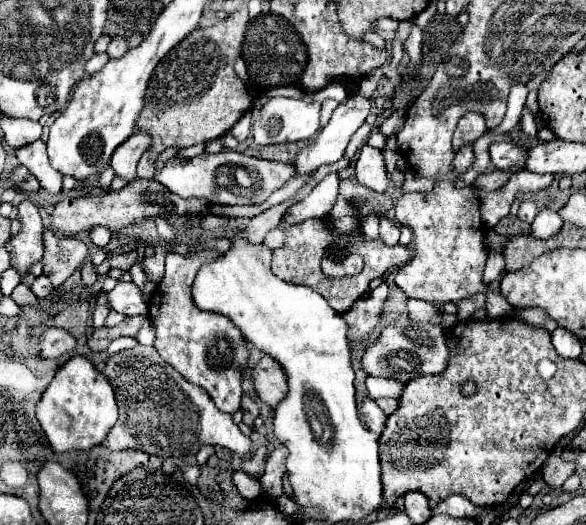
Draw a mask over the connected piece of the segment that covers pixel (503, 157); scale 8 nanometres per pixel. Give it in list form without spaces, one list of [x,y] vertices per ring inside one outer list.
[[[495,141],[491,143],[489,153],[497,169],[511,169],[515,165],[525,165],[527,149],[515,145],[515,141]]]

